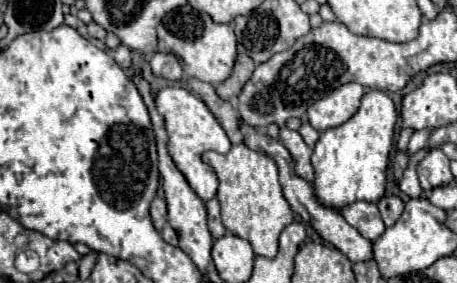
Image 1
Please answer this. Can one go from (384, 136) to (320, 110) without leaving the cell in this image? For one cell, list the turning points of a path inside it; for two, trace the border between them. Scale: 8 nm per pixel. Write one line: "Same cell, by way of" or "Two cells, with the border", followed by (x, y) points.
Two cells, with the border (320, 133), (328, 130), (328, 128), (341, 126), (352, 118), (358, 111), (358, 108), (360, 108), (362, 96), (364, 96), (366, 90)

